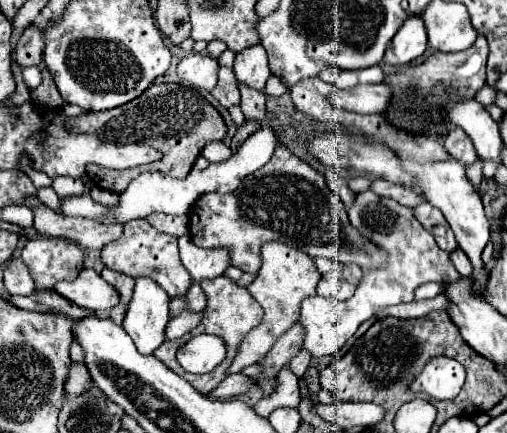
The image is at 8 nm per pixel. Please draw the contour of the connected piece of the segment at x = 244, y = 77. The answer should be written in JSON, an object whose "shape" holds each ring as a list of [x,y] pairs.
{"shape":[[[255,45],[255,47],[249,47],[241,53],[237,53],[233,71],[235,71],[235,77],[241,83],[263,91],[265,81],[271,75],[271,73],[267,73],[267,53],[265,53],[265,49],[261,45]]]}

